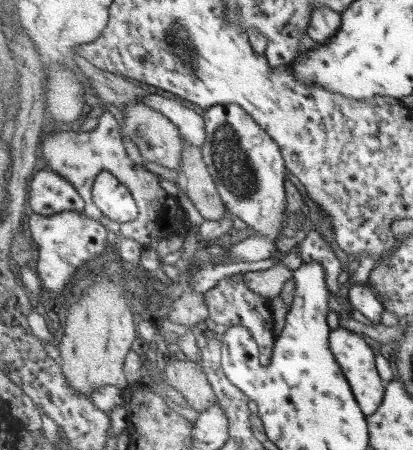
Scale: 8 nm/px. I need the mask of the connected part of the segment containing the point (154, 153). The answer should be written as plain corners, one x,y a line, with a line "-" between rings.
147,104
122,106
120,110
121,115
124,116
123,124
120,126
124,138
130,139
146,160
176,170
180,174
180,162
184,152
180,129
166,115

